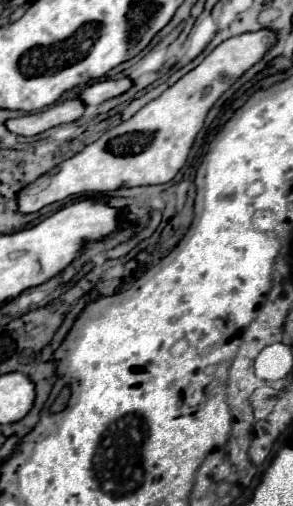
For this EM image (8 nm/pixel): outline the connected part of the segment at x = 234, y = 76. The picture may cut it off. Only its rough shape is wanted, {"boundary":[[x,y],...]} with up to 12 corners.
{"boundary":[[221,42],[197,68],[19,194],[165,184],[207,112],[277,42]]}

